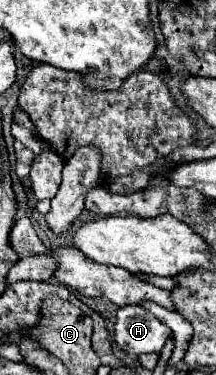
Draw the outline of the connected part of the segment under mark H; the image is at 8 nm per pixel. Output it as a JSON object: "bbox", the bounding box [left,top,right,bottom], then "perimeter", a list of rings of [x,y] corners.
{"bbox":[116,305,170,355],"perimeter":[[[126,305],[124,309],[118,309],[116,343],[120,349],[136,355],[160,353],[170,337],[170,327],[144,307]]]}

